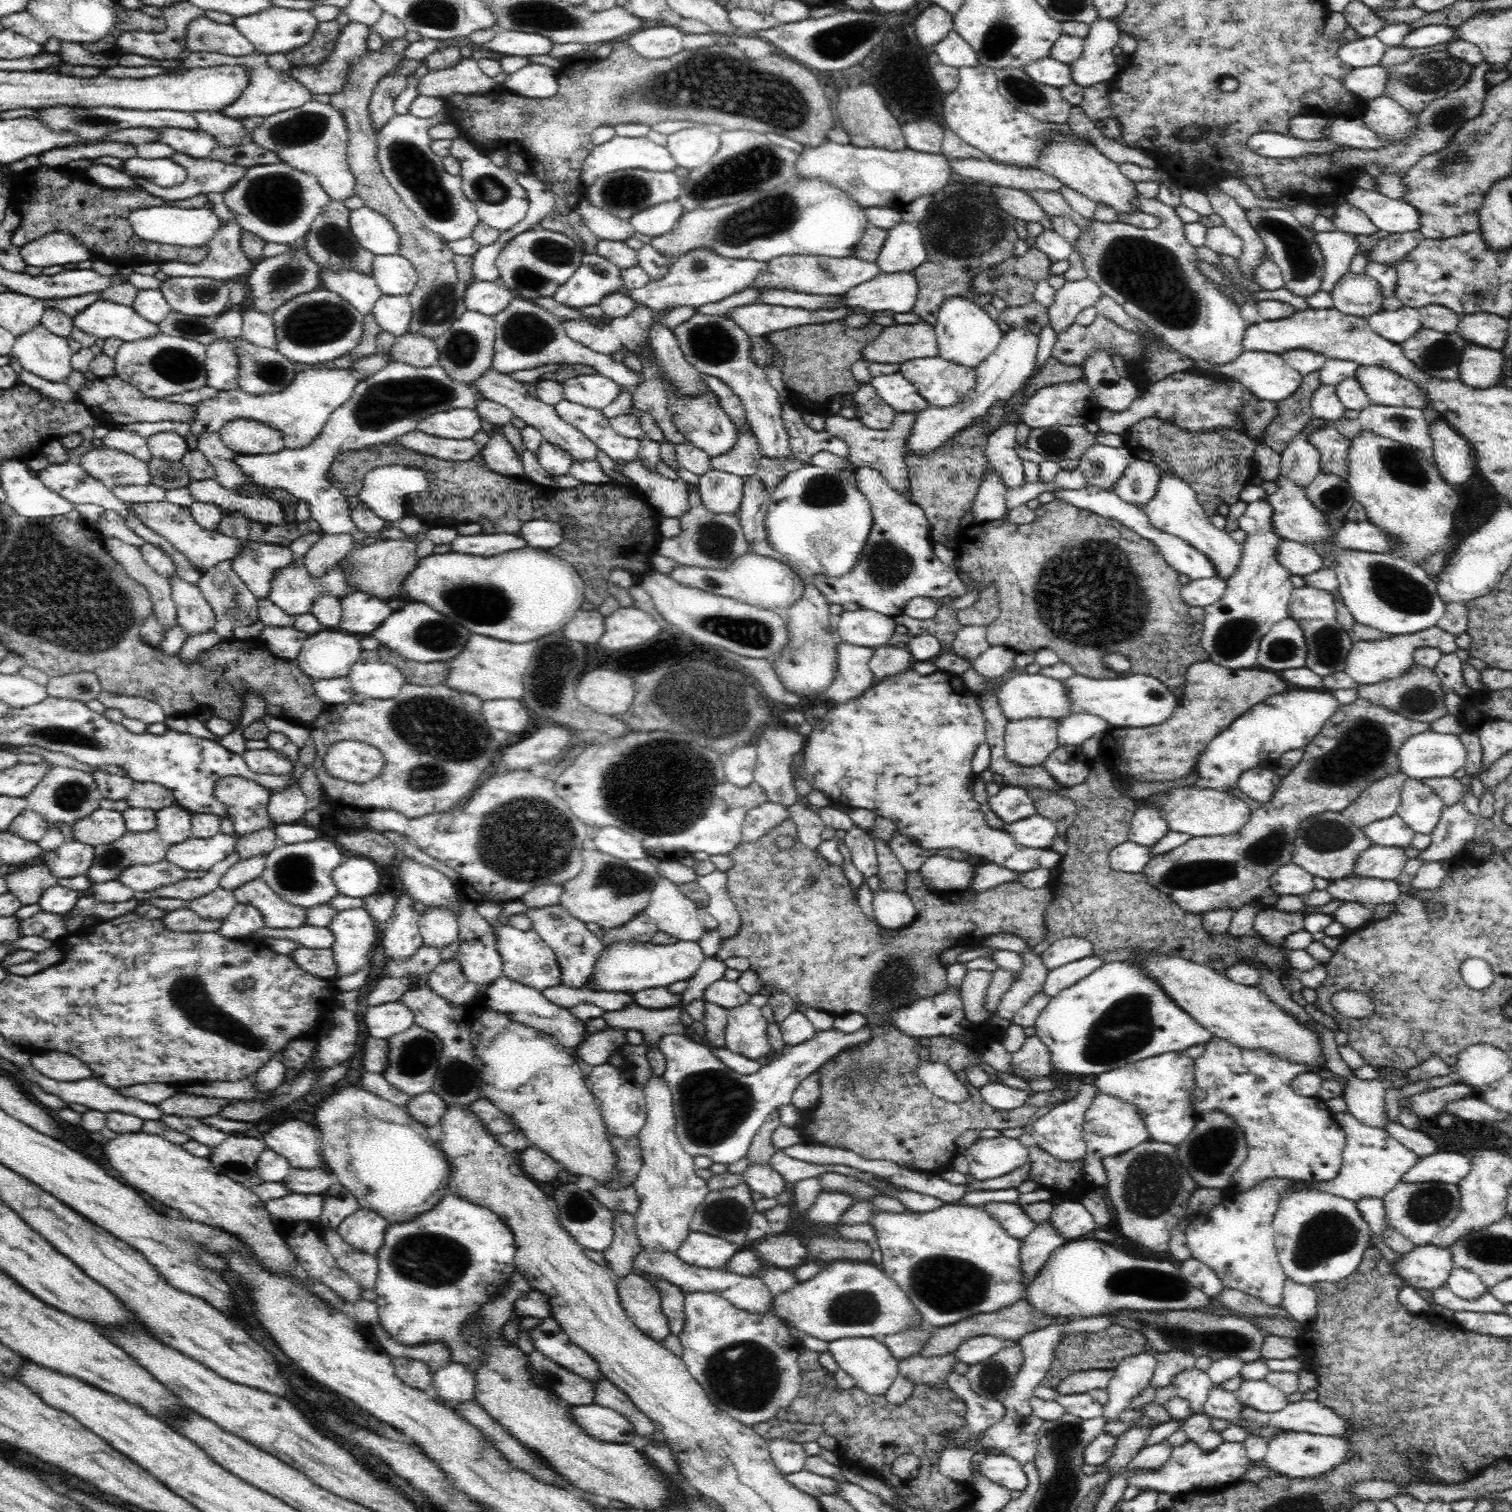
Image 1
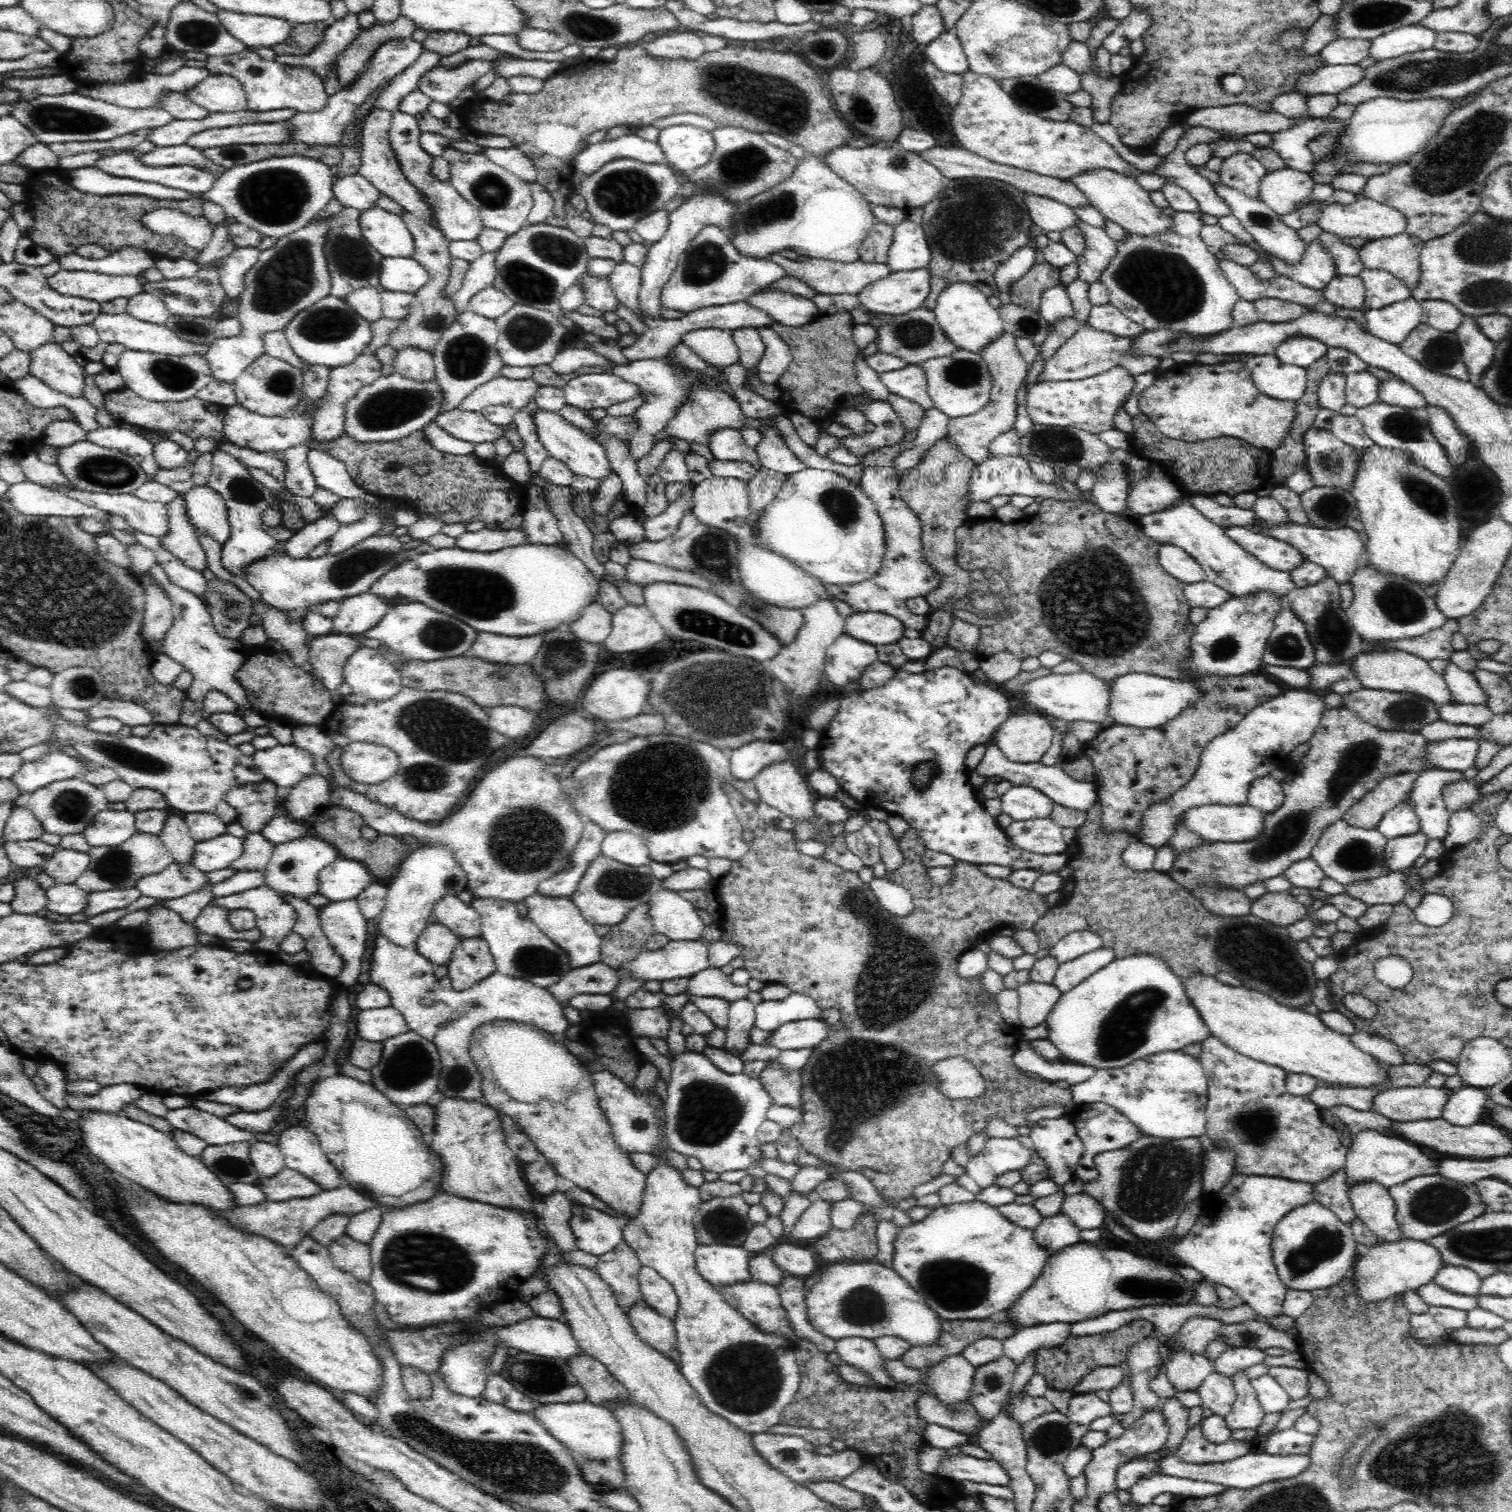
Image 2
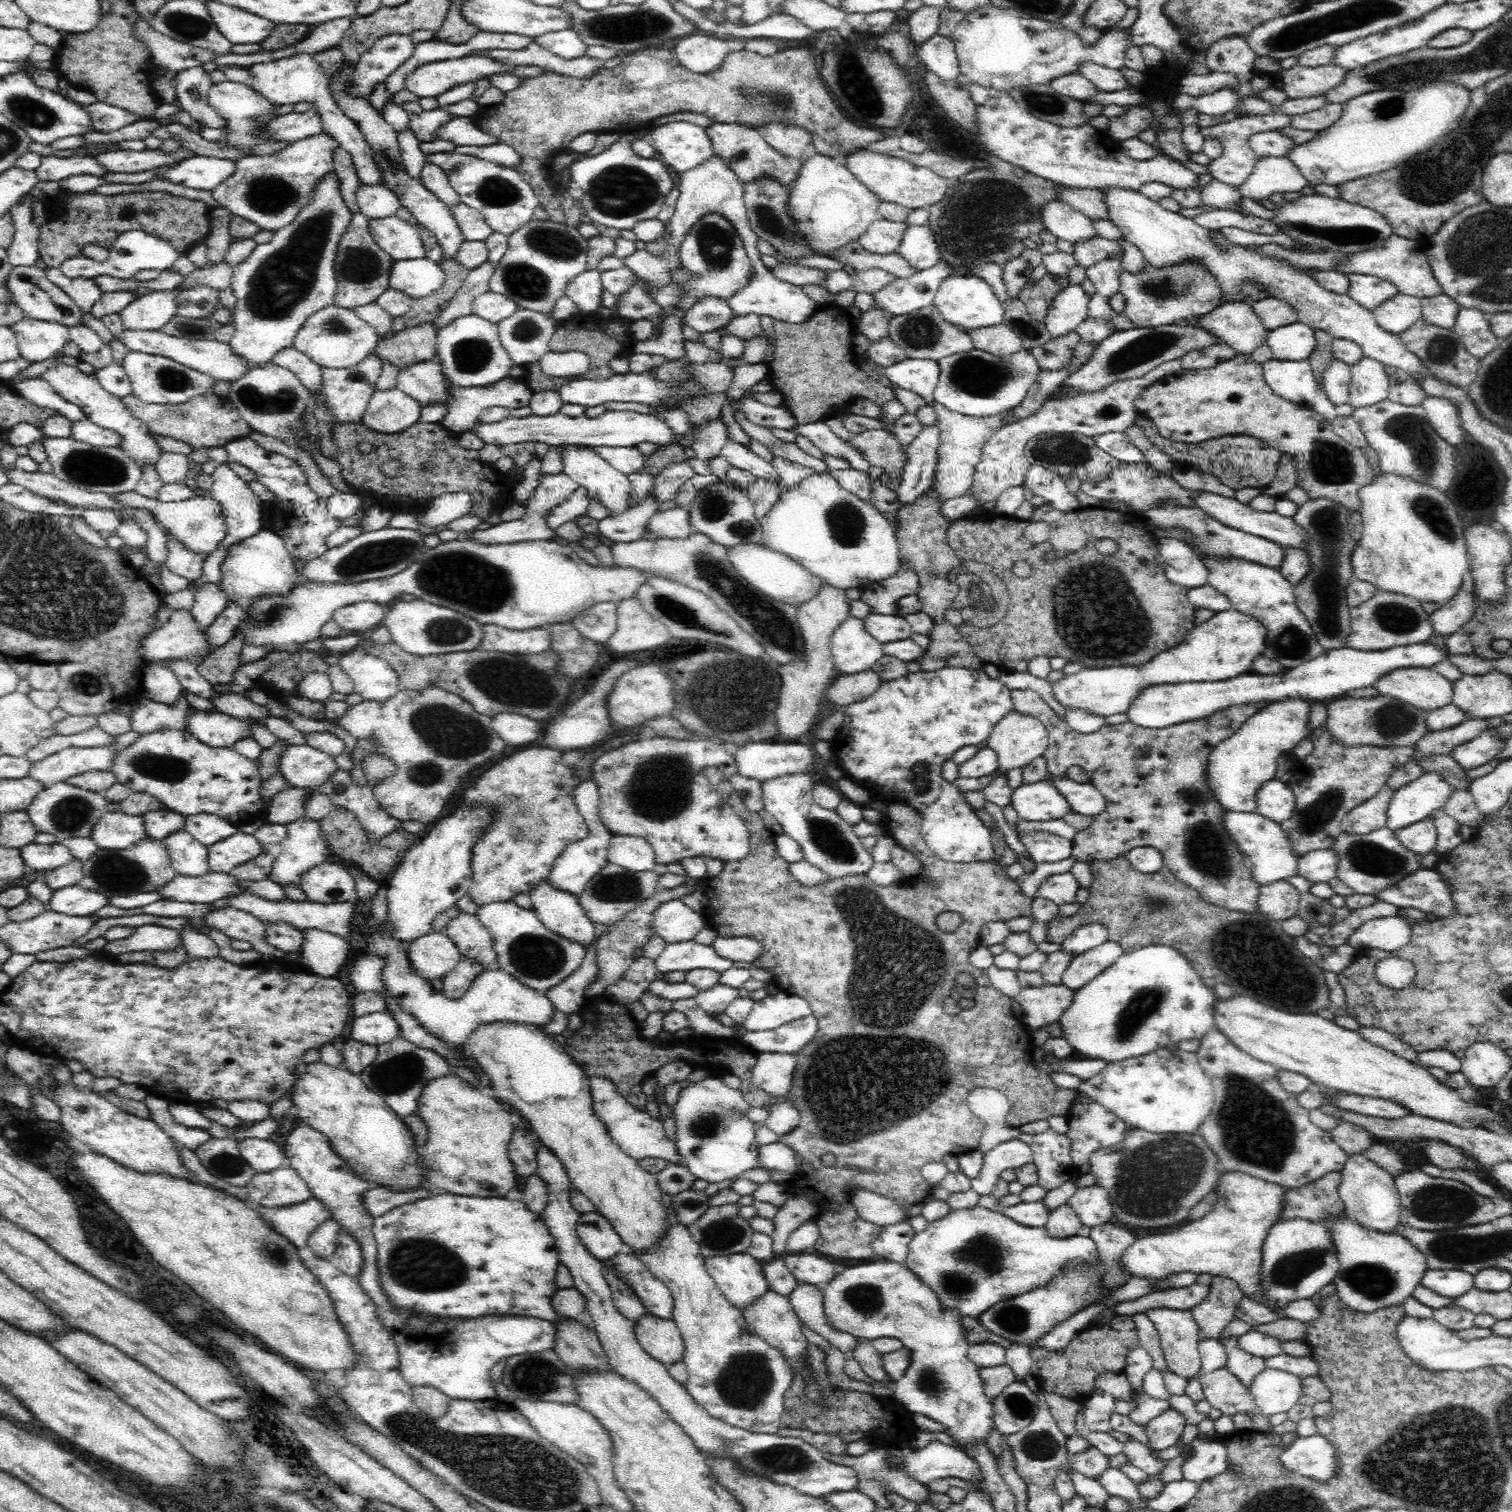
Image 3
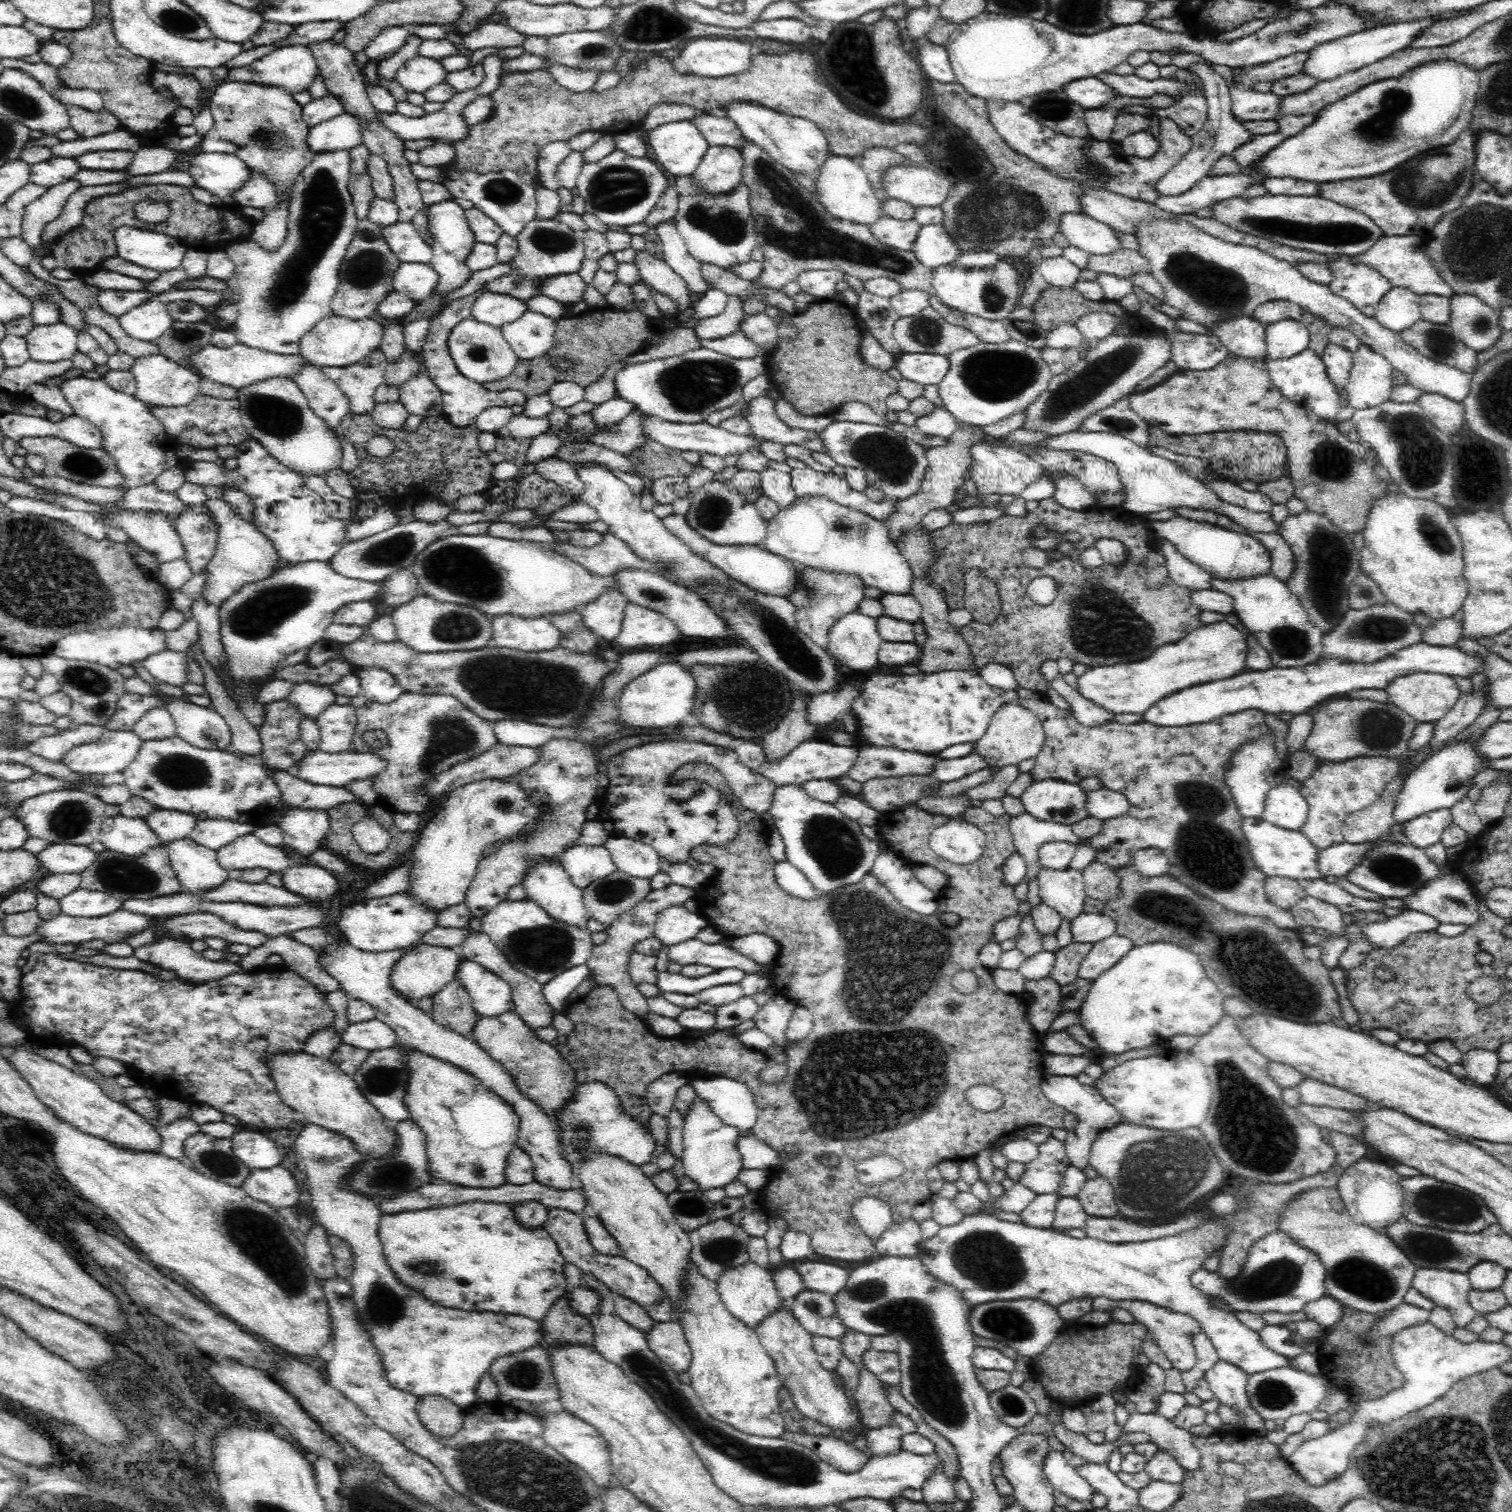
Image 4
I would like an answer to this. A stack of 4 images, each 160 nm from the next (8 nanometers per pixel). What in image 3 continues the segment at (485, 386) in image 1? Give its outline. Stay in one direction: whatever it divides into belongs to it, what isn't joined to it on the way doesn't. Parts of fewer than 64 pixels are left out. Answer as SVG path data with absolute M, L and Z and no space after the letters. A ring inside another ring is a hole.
M564 445L563 448L565 448L561 454L564 463L563 472L577 482L580 487L586 489L586 494L591 501L596 501L604 506L604 509L608 511L608 517L621 515L632 507L629 505L629 500L633 488L628 476L614 469L592 449L576 445Z

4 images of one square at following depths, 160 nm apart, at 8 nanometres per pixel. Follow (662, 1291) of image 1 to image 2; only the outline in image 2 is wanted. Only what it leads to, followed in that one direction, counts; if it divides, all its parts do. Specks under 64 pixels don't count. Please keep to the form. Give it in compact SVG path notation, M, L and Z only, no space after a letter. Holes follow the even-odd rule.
M639 1268L639 1289L643 1302L660 1316L673 1319L678 1310L678 1298L672 1285L654 1269Z

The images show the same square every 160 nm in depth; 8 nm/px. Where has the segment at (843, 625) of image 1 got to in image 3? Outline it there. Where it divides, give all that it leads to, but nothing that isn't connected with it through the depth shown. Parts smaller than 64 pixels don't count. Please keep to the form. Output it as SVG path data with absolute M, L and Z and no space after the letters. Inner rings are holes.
M872 614L864 619L866 630L878 642L890 643L910 639L911 624L898 615Z

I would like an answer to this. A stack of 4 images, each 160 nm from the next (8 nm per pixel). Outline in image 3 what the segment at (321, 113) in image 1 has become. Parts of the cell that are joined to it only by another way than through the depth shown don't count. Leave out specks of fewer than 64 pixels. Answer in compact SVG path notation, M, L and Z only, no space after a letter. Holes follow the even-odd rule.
M390 33L375 40L372 48L356 63L356 74L350 93L369 99L374 86L384 83L398 66L413 54L415 43L408 34ZM362 186L358 190L358 204L362 208L361 213L369 219L395 216L402 208L398 197L385 186Z

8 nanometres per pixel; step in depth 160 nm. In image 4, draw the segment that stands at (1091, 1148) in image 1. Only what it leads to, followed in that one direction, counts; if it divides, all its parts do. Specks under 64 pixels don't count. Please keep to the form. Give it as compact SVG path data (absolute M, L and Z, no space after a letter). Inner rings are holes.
M1046 1075L1041 1083L1042 1095L1056 1107L1062 1107L1077 1116L1076 1126L1068 1131L1063 1142L1070 1163L1083 1170L1089 1165L1091 1144L1098 1133L1114 1128L1114 1125L1124 1121L1123 1116L1114 1108L1094 1085L1084 1085L1074 1076Z

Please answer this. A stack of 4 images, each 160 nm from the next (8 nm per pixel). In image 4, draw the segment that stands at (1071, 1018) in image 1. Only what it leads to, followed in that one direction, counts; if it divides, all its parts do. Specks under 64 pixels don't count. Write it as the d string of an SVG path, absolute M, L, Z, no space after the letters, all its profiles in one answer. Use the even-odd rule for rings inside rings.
M1154 941L1133 946L1126 956L1095 978L1078 1010L1082 1028L1092 1034L1098 1047L1110 1055L1116 1055L1146 1048L1154 1042L1163 1044L1177 1035L1200 1037L1207 1034L1225 1016L1224 999L1200 964L1200 958L1190 949L1166 941Z

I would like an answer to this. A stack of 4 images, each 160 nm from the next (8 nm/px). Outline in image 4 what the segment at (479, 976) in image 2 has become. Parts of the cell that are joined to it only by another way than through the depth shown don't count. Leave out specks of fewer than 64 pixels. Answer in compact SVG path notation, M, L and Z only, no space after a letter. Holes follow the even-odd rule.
M455 978L432 997L433 1022L474 1041L474 1028L481 1019L473 1010L469 993Z

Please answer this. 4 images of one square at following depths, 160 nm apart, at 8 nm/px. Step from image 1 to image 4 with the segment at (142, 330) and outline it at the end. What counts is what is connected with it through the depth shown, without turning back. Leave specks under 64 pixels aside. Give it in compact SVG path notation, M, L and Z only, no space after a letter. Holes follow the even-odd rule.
M239 343L234 344L232 348L216 348L210 344L205 349L196 351L191 356L191 362L204 378L214 380L220 385L228 385L236 390L271 378L293 380L304 367L310 366L300 353L296 355L276 354Z

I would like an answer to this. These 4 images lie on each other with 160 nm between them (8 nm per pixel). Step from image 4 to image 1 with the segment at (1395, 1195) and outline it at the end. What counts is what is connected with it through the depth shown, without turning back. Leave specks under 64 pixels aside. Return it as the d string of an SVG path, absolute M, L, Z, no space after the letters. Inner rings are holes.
M1364 1196L1360 1200L1356 1200L1356 1207L1360 1211L1360 1217L1364 1219L1364 1222L1368 1223L1370 1232L1386 1243L1395 1253L1410 1252L1410 1248L1415 1246L1412 1241L1402 1236L1402 1233L1398 1233L1397 1230L1387 1224L1383 1199Z

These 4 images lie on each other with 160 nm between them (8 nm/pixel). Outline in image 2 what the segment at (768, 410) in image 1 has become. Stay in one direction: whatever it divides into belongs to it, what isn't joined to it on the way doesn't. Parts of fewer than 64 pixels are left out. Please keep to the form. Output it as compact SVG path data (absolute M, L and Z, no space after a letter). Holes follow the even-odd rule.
M698 329L685 334L681 342L711 366L725 369L739 360L737 347L729 330ZM778 429L762 431L761 443L755 448L763 468L780 472L788 477L804 470L807 466L800 462L796 455L788 449L784 441L778 437Z

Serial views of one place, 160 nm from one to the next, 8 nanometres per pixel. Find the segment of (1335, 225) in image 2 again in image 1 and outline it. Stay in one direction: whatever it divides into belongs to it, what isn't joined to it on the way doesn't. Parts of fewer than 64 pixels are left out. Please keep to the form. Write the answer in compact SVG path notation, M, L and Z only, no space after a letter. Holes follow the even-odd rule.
M1354 188L1345 196L1346 203L1352 204L1370 219L1376 230L1388 234L1418 231L1418 211L1401 200L1390 200L1376 191Z

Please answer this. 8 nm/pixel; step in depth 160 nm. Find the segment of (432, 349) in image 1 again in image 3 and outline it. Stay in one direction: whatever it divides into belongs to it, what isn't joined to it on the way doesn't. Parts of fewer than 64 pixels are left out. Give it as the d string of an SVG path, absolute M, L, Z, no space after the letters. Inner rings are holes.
M434 360L408 365L397 376L400 392L418 401L420 408L439 403L446 398L444 377Z

